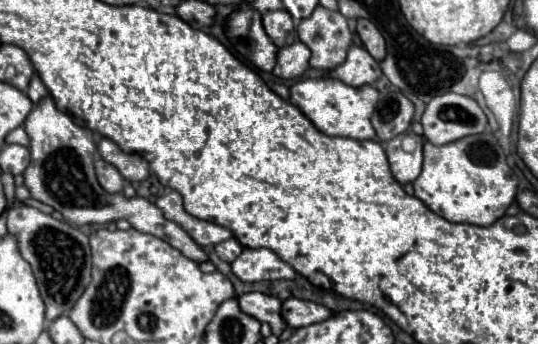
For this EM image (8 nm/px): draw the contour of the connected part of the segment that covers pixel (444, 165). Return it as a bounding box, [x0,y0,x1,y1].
[414,132,518,226]

